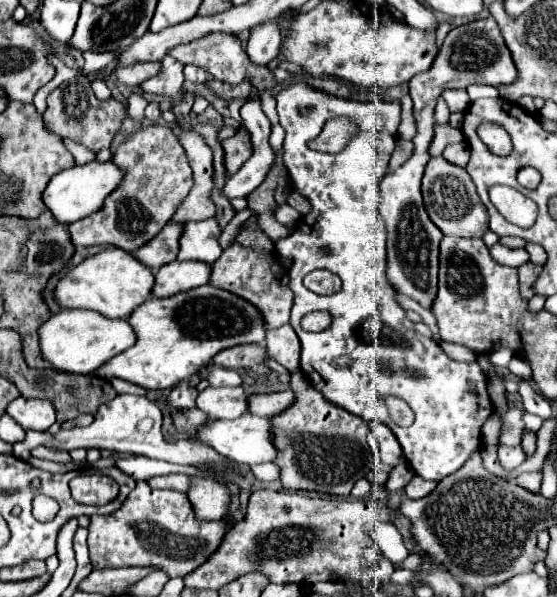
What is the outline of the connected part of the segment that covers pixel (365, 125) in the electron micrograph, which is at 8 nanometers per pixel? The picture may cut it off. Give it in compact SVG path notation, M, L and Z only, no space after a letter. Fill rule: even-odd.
M290 81L276 95L276 103L278 103L276 109L278 109L280 125L286 131L284 165L292 177L292 189L298 191L300 195L304 195L312 203L312 211L300 219L298 229L290 237L280 239L276 243L276 249L280 251L280 255L286 255L292 259L292 267L288 271L290 289L294 291L290 325L294 327L294 331L302 343L300 369L304 371L306 379L310 379L310 385L314 389L322 391L322 395L326 395L326 399L330 399L330 403L338 403L338 407L346 407L346 411L350 411L352 415L364 417L366 421L386 423L394 431L396 439L400 441L404 457L408 459L408 465L414 469L414 473L418 473L424 479L440 481L446 475L458 471L464 465L464 461L470 457L470 453L480 447L480 435L482 435L480 427L482 427L484 419L492 413L492 401L490 401L488 391L486 391L488 379L482 373L478 363L452 361L434 339L426 339L426 337L418 335L416 331L408 329L408 323L404 319L404 309L400 309L400 305L394 301L394 289L384 275L386 227L384 227L384 221L376 209L374 195L378 193L378 185L384 177L388 159L394 151L396 129L400 125L402 107L398 101L360 103L360 101L352 101L352 99L342 99L342 97L330 95L322 89L314 89L304 81ZM302 107L310 107L310 113L302 115L300 113ZM338 115L346 115L360 125L360 133L354 137L354 145L348 145L344 151L340 151L336 155L310 151L306 147L306 143L322 131L322 127L328 119L338 117ZM314 269L328 269L328 271L336 273L342 279L342 289L334 295L318 295L318 293L306 291L306 287L302 285L302 277ZM310 311L330 313L330 317L332 317L330 327L320 331L320 333L304 331L300 327L300 319ZM384 367L388 367L394 373L390 377L386 377L382 373ZM472 385L476 387L474 395L470 389ZM384 395L396 395L412 407L416 419L410 427L398 427L388 417L388 411L386 411L384 401L382 401Z

